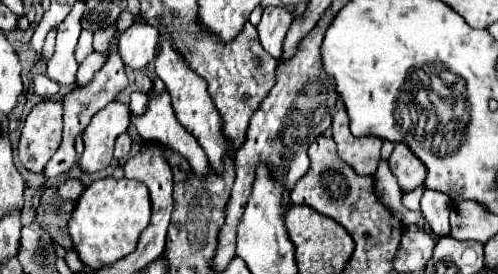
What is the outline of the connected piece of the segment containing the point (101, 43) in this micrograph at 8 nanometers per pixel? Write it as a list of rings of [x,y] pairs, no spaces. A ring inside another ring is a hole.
[[[111,26],[109,30],[97,30],[95,32],[95,52],[107,56],[109,54],[109,42],[113,38],[113,30],[115,26]]]

